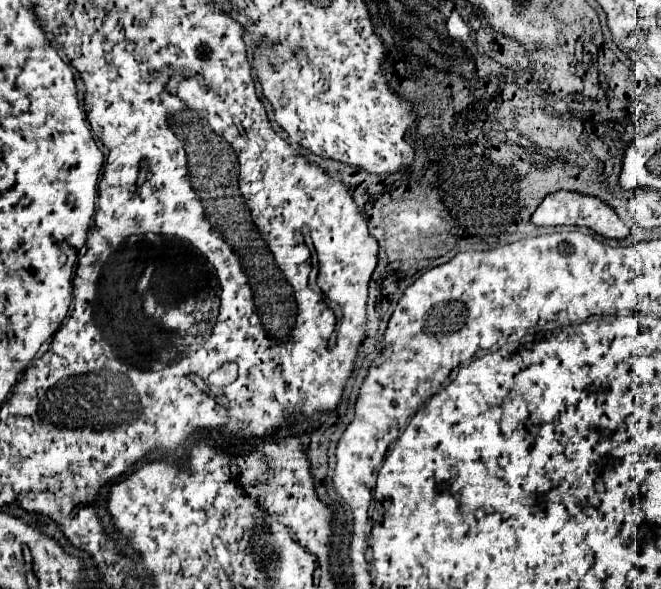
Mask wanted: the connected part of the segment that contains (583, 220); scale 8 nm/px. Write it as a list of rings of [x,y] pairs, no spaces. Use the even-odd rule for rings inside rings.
[[[553,192],[549,194],[541,206],[535,210],[535,214],[531,216],[533,224],[537,226],[563,226],[563,224],[575,224],[575,226],[585,226],[595,230],[597,234],[603,234],[607,238],[627,238],[629,236],[629,228],[623,224],[623,220],[615,214],[615,210],[611,206],[607,206],[605,202],[601,202],[595,196],[587,196],[587,194],[579,194],[579,192]]]

